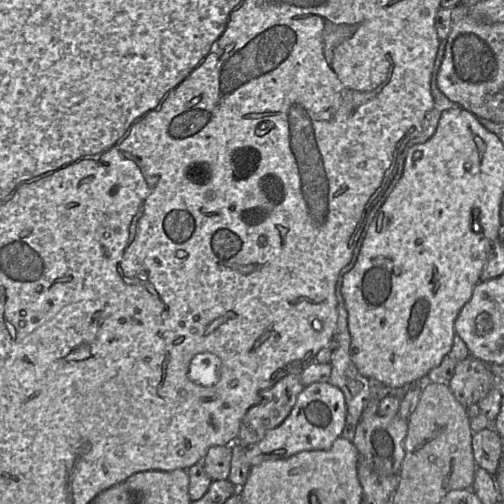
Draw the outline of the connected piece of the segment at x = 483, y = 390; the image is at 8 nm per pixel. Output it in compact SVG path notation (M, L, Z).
M469 356L456 365L448 386L455 399L464 407L468 407L487 395L494 378L486 363Z

